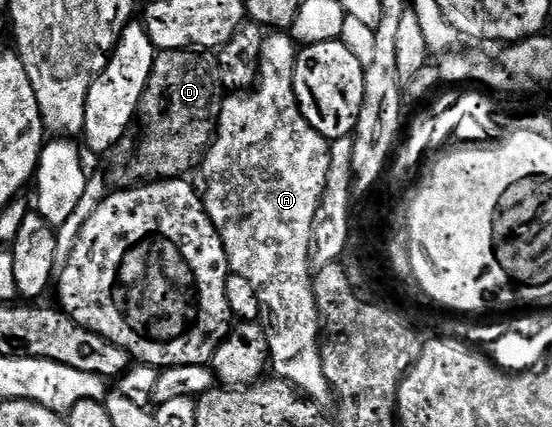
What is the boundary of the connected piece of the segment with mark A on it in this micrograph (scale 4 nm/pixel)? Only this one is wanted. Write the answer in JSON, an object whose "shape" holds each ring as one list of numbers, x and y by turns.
{"shape":[[272,31,265,36,264,46,260,52,260,75,258,84,247,91,232,91,227,94,222,103,222,111,220,112,220,121,216,125,216,135,212,139,212,146,208,149,208,153,204,157,202,173,208,176,208,182,205,183,204,189,202,185,202,196,204,198,204,206,210,215,210,219,214,223,214,227,218,231,218,235,222,239,222,243,226,247,226,255,228,256,229,270,243,279,248,279,257,293,258,303,260,304,259,324,264,327,266,335,266,343,268,344,268,352,270,354,270,369,277,378,288,381,291,385,295,385,305,397,317,402,332,401,334,394,332,392,332,384,326,379,326,371,320,347,322,341,322,326,320,324,320,312,316,306,314,299,314,291,312,290,312,278,314,276,314,266,312,264,312,255,314,252,314,242,312,233,316,230,316,216,320,210,320,204,324,198,324,188,326,187,326,179,330,171,330,159,332,158,331,144,322,135,318,135,318,131,314,131,314,127,310,127,308,120,302,115,300,104,296,98,294,91,294,71,296,70,296,55,298,45,295,40,287,32]]}

